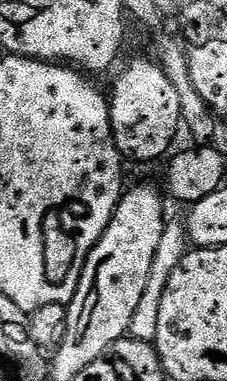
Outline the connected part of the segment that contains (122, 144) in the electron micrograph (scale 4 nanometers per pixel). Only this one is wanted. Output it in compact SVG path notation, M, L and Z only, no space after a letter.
M149 57L132 59L119 72L114 87L108 90L108 101L114 147L119 155L135 158L138 162L154 162L171 153L170 145L183 125L179 94L156 61Z

